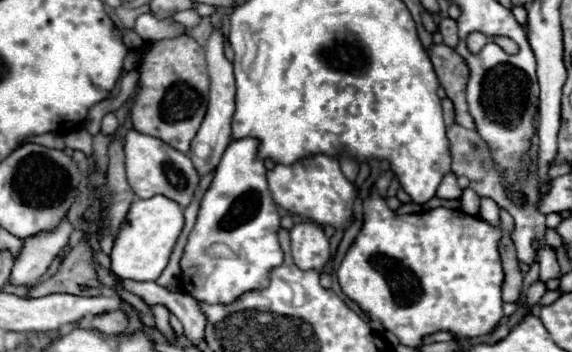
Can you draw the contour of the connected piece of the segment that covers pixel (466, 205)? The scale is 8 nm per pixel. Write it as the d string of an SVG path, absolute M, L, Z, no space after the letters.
M466 188L466 190L464 190L460 202L462 202L462 210L464 210L466 214L478 216L478 212L480 212L480 196L478 196L472 188Z

